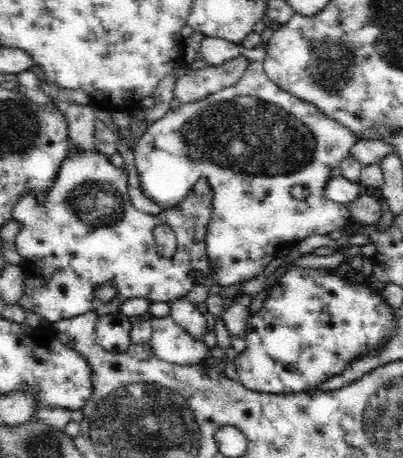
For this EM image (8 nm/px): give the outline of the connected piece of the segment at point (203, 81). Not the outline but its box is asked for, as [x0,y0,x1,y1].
[173,57,247,105]

